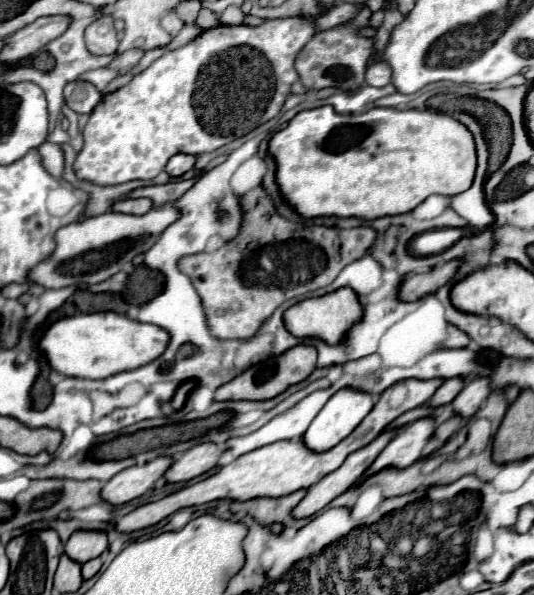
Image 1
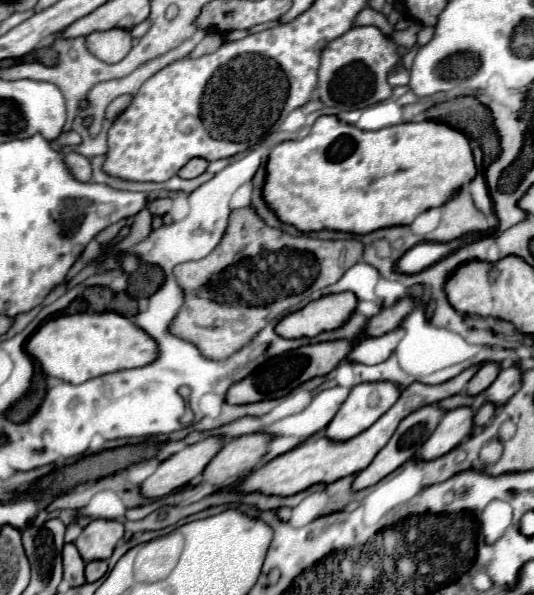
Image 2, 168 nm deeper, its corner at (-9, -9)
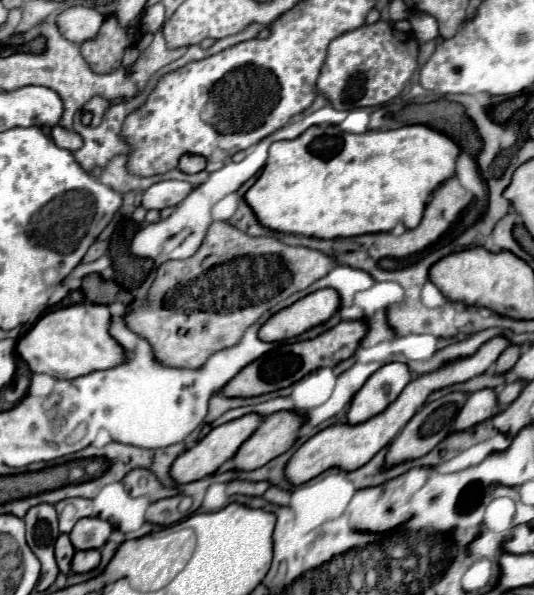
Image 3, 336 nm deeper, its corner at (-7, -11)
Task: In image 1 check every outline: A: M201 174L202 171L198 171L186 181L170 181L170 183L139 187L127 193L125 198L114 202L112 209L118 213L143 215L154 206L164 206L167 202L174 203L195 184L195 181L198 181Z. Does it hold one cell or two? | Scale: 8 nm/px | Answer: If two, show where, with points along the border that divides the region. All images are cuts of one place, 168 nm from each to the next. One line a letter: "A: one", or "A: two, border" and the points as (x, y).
A: two, border (125, 198), (147, 197), (154, 205)

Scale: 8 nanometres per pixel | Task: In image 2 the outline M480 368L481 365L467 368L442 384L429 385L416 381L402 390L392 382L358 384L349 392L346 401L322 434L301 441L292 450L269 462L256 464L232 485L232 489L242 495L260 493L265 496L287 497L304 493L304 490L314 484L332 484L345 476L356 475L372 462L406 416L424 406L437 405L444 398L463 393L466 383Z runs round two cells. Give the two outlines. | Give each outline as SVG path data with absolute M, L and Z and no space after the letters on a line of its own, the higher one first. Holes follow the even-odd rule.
M481 365L467 368L455 378L438 385L413 382L413 384L401 390L397 402L378 421L358 436L354 436L346 442L332 442L323 434L315 435L309 440L301 441L292 450L276 456L269 462L256 464L252 470L247 471L232 485L232 489L237 493L242 493L242 495L260 493L265 496L287 497L304 493L304 490L308 490L314 484L332 484L332 482L337 482L345 476L356 475L357 472L364 470L372 462L376 454L392 438L394 431L406 416L424 406L437 405L444 398L463 393L466 383L472 379L472 376L480 368Z
M367 382L353 387L346 401L342 403L338 413L329 422L322 434L332 442L346 442L354 436L368 430L374 422L378 421L400 397L401 390L392 382Z

